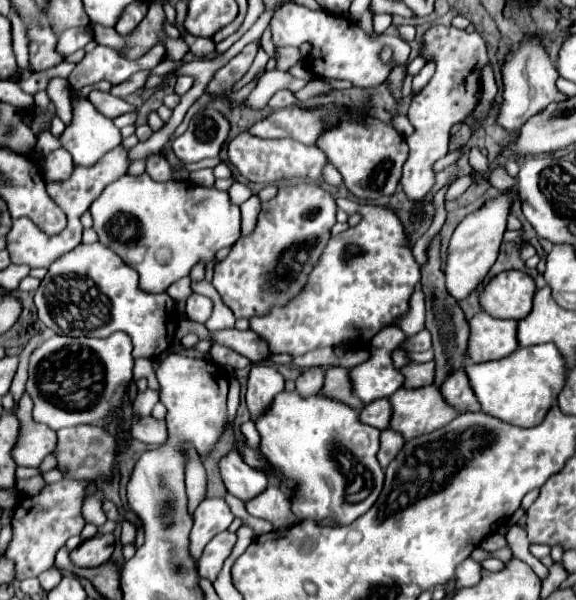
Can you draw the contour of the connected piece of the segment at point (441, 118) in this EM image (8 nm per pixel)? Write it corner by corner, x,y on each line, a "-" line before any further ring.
432,25
430,29
426,29
418,55
426,61
434,61
436,73
428,87
412,99
412,105
408,109
408,119
414,125
414,133
406,137
410,145
410,157
404,163
400,185
410,201
422,205
436,181
432,165
448,153
448,135
452,125
464,121
476,107
476,93
482,87
482,69
490,65
490,59
486,55
486,43
480,33
466,33
452,25

